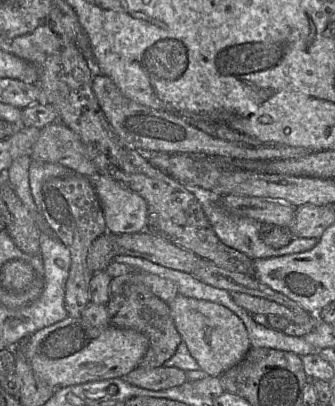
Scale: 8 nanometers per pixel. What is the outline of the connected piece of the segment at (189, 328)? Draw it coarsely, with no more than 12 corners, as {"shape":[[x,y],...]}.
{"shape":[[178,294],[169,304],[201,370],[220,377],[251,344],[218,303]]}

